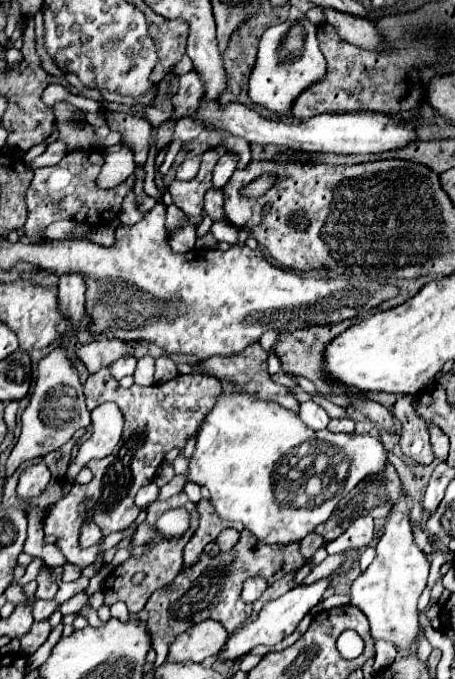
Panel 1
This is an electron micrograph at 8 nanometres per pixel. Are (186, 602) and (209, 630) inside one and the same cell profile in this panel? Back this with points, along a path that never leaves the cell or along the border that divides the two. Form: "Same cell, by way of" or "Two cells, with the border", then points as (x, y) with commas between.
Two cells, with the border (170, 645), (172, 645), (178, 635), (187, 631), (192, 625), (206, 619), (219, 621), (226, 628), (229, 635)

